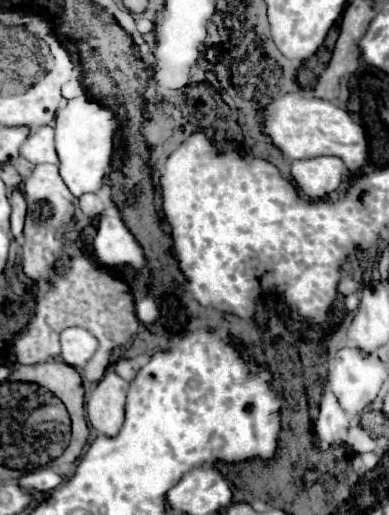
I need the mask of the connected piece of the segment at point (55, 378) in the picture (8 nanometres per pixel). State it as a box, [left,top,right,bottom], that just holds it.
[22,360,90,466]

